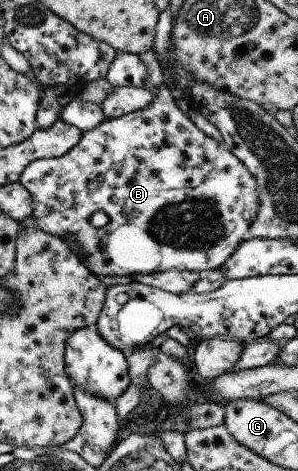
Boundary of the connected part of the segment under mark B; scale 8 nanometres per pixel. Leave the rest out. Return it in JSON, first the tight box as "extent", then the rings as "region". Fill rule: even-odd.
{"extent":[18,49,259,276],"region":[[[149,49],[147,53],[140,54],[141,61],[145,63],[149,75],[145,77],[145,89],[148,89],[155,95],[153,103],[145,109],[134,111],[119,117],[117,119],[106,119],[91,131],[84,131],[81,141],[76,145],[72,151],[65,153],[64,156],[53,158],[43,158],[29,164],[23,175],[18,181],[31,193],[33,197],[33,213],[29,215],[29,219],[33,221],[31,227],[55,235],[61,241],[65,241],[80,258],[84,261],[85,267],[93,273],[93,275],[100,276],[129,276],[133,275],[151,275],[152,273],[159,273],[162,271],[169,271],[176,269],[179,271],[200,272],[204,274],[207,270],[214,270],[227,259],[231,257],[233,251],[241,245],[241,243],[249,238],[249,227],[253,223],[253,219],[257,217],[259,211],[259,191],[257,191],[257,181],[253,179],[253,175],[249,173],[249,169],[229,151],[229,148],[223,143],[217,143],[215,139],[207,137],[191,120],[187,117],[181,106],[176,102],[177,100],[171,96],[171,90],[167,89],[165,81],[163,81],[163,69],[161,63],[157,59],[156,53]],[[97,211],[103,211],[108,217],[108,222],[105,227],[96,228],[89,223],[89,217]]]}

